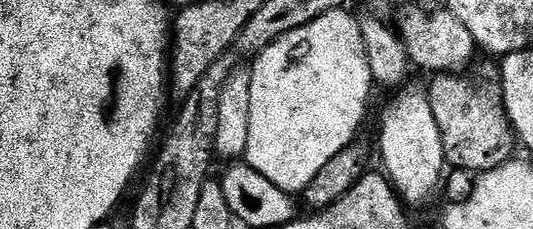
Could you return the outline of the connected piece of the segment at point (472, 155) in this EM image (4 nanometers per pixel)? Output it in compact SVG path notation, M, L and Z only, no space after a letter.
M437 75L434 83L428 84L431 113L435 113L435 121L443 137L446 164L461 171L484 173L514 158L515 132L498 84L468 83L461 78L465 77Z

